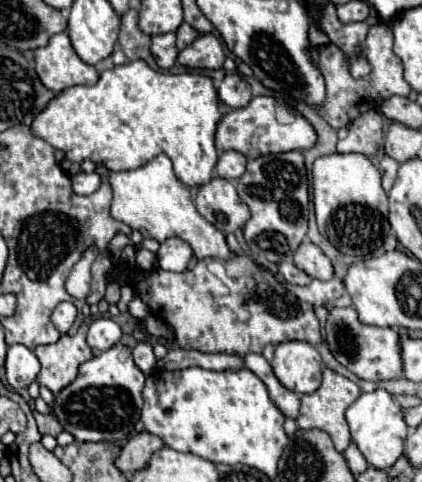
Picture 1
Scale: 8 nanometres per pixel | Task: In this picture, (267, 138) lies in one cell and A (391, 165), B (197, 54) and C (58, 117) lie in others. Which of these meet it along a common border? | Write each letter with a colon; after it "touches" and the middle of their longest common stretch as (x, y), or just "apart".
A: apart
B: apart
C: touches (214, 134)

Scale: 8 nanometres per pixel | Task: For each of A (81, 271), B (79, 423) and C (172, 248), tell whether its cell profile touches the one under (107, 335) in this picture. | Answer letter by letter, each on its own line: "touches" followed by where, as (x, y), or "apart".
A: apart
B: touches (107, 349)
C: apart

